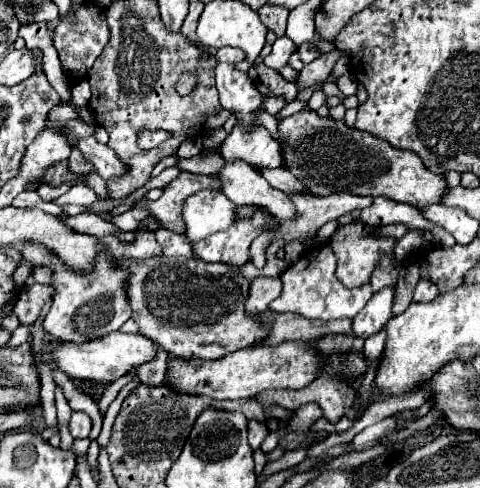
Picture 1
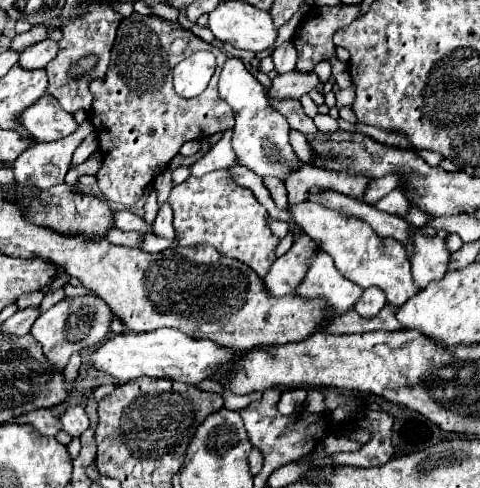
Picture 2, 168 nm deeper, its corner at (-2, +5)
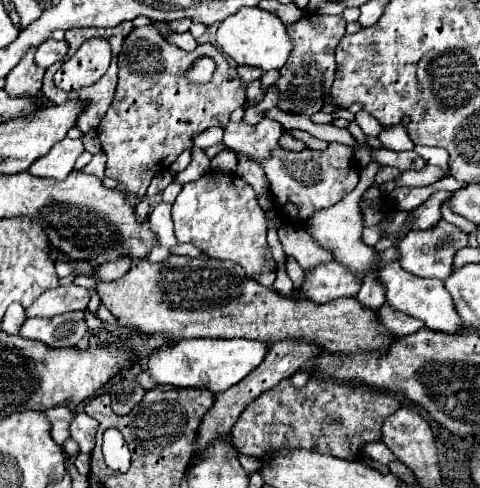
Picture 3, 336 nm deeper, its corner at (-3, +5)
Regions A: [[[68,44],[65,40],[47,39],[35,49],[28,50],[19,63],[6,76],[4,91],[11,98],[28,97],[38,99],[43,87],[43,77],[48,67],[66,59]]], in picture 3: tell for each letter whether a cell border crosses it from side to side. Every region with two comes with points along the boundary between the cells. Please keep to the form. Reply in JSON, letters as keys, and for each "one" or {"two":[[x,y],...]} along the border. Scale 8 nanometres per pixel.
{"A":{"two":[[35,49],[34,61],[45,69]]}}

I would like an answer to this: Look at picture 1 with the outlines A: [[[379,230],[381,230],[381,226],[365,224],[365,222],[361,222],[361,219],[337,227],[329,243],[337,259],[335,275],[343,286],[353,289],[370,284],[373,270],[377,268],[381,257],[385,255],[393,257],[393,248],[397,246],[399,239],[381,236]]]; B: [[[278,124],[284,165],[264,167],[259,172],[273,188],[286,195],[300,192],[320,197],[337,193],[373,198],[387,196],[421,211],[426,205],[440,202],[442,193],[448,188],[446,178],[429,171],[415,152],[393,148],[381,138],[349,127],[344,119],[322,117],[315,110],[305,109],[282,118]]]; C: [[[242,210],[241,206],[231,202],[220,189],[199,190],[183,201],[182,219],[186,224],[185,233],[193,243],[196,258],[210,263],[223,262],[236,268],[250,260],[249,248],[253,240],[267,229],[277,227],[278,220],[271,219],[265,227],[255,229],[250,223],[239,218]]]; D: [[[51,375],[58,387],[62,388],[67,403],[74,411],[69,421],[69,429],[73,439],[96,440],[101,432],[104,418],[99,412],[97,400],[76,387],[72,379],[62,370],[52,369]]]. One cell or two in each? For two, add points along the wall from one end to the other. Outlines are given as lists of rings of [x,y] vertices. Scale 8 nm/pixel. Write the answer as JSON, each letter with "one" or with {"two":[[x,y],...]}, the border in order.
{"A":"one","B":{"two":[[283,166],[297,179],[308,192]]},"C":{"two":[[241,221],[234,226],[215,232],[193,243]]},"D":{"two":[[74,411],[84,411],[91,420],[88,437]]}}

